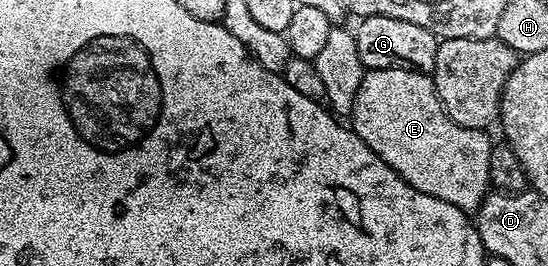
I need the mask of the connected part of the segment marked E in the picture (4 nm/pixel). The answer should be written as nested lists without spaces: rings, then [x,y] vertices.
[[[408,69],[366,70],[357,89],[349,125],[377,156],[385,159],[385,163],[389,163],[389,167],[393,167],[393,171],[397,171],[397,175],[405,179],[405,183],[409,183],[417,191],[425,191],[425,195],[445,199],[445,203],[453,203],[453,207],[471,215],[478,210],[479,204],[489,192],[492,138],[487,138],[488,134],[482,129],[470,129],[453,123],[437,95],[434,81],[426,73]]]

